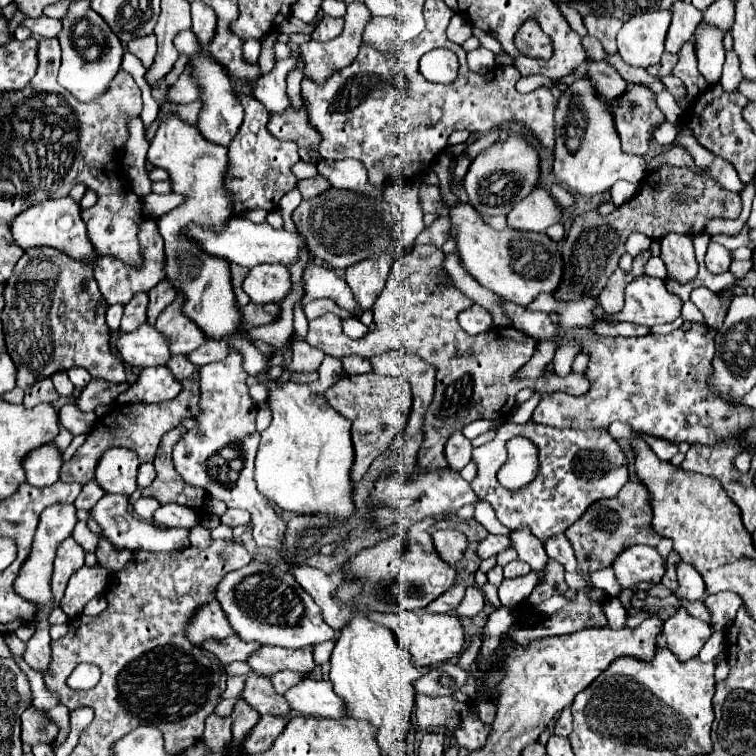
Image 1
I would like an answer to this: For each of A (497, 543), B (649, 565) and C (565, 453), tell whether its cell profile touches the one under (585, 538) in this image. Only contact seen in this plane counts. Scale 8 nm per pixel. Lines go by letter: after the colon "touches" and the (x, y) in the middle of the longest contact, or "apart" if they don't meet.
A: apart
B: touches (630, 546)
C: touches (594, 502)

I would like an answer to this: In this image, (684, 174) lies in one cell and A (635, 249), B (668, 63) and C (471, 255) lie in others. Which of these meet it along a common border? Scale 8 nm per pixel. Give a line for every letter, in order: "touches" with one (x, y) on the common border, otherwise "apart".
A: touches (634, 232)
B: apart
C: touches (562, 268)

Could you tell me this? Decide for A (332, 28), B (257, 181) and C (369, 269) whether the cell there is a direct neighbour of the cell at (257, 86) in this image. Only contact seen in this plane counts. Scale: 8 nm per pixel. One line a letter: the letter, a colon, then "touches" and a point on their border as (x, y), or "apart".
A: apart
B: touches (260, 101)
C: apart

